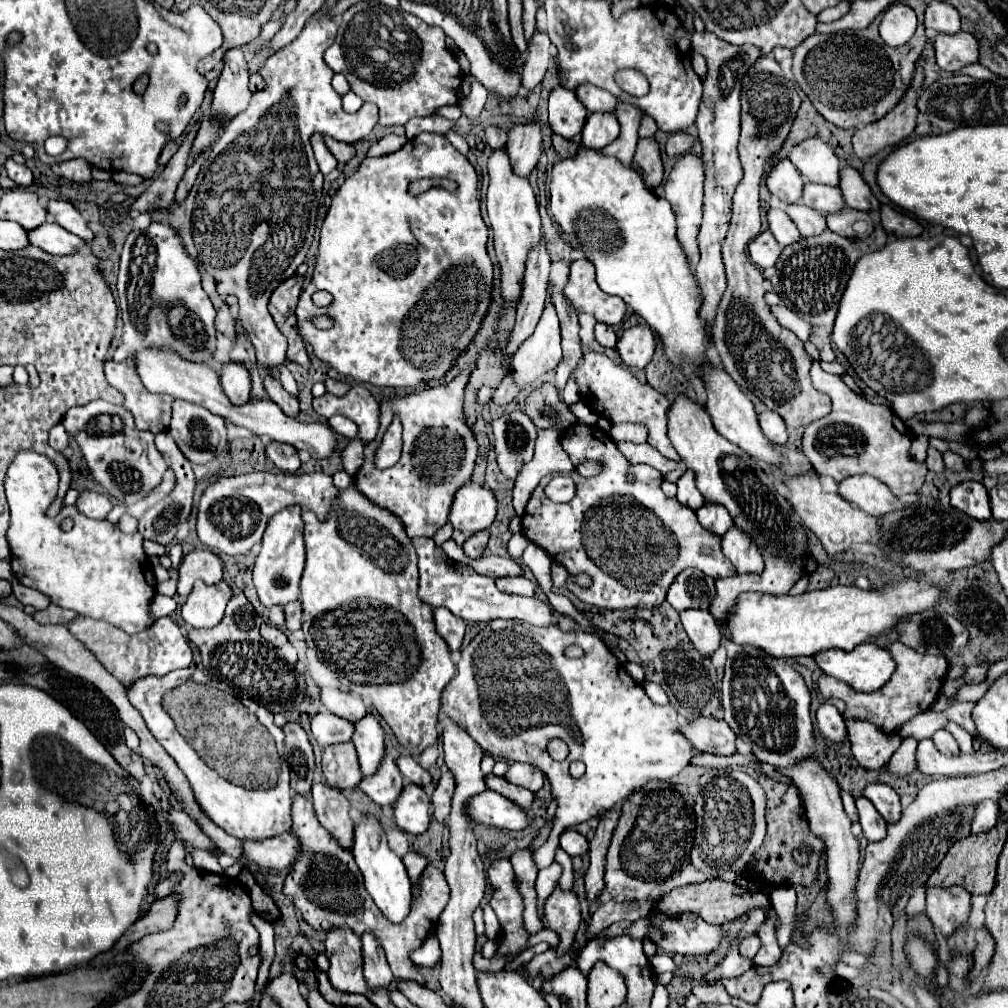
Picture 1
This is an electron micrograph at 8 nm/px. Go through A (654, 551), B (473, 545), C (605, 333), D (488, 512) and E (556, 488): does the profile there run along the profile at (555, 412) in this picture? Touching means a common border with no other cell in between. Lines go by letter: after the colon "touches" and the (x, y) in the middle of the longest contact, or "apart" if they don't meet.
A: touches (569, 426)
B: apart
C: apart
D: apart
E: apart

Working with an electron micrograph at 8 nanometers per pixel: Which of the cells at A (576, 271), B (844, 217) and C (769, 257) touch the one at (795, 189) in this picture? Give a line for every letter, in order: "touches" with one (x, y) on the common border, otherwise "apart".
A: apart
B: apart
C: apart

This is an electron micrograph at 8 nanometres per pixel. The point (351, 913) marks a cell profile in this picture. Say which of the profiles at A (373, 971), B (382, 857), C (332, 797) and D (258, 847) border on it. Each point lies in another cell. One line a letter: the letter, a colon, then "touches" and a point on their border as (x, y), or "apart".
A: touches (384, 955)
B: touches (371, 896)
C: touches (323, 826)
D: touches (298, 848)

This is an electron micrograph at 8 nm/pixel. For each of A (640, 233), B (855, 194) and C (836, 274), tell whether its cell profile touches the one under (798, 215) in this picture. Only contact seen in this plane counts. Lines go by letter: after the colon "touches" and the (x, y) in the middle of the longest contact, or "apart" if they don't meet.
A: apart
B: apart
C: touches (813, 234)

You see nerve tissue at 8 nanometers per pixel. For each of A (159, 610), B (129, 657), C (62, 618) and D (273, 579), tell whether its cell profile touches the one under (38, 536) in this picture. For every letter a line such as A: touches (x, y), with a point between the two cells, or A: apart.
A: touches (149, 605)
B: touches (116, 626)
C: touches (65, 608)
D: apart

